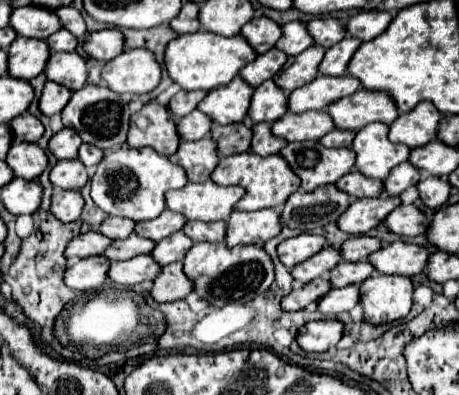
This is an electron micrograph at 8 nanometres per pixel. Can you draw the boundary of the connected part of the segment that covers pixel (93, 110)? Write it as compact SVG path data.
M86 84L84 88L72 92L70 102L62 110L62 124L66 128L72 128L84 142L94 144L102 150L110 150L126 142L126 132L130 124L130 108L128 108L128 102L120 94L112 92L104 84L98 84L98 86Z

